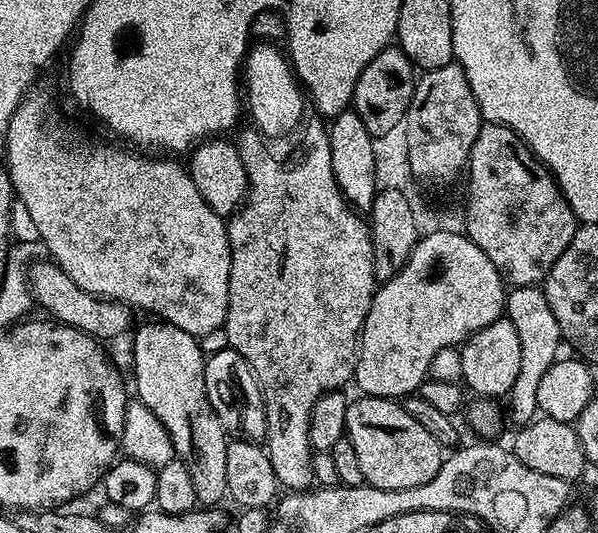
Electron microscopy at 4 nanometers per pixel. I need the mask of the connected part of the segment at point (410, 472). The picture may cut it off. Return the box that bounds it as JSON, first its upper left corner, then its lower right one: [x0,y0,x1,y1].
[345,397,444,489]

